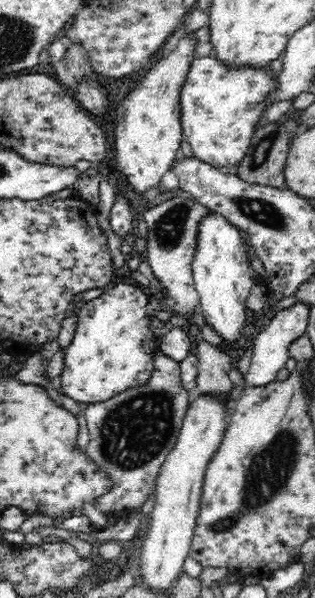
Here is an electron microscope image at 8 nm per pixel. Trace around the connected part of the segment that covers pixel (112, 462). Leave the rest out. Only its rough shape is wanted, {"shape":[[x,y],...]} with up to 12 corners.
{"shape":[[154,355],[143,384],[88,403],[94,506],[148,509],[188,390]]}

